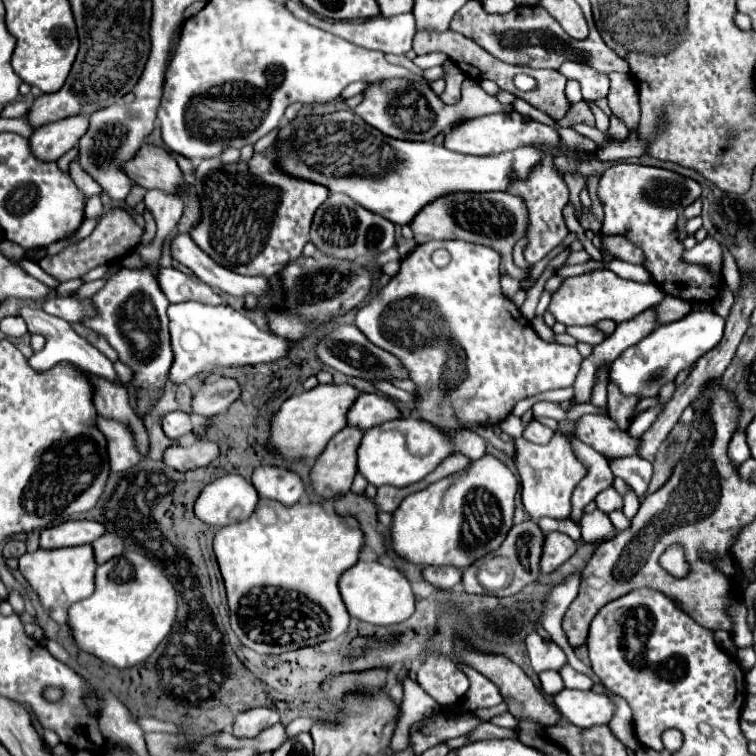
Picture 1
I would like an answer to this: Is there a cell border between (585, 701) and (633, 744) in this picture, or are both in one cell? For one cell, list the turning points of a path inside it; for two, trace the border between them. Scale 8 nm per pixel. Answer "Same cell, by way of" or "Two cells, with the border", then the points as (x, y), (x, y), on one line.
Two cells, with the border (609, 725), (612, 718), (614, 718), (613, 716), (616, 712), (615, 703), (611, 700), (610, 695)

